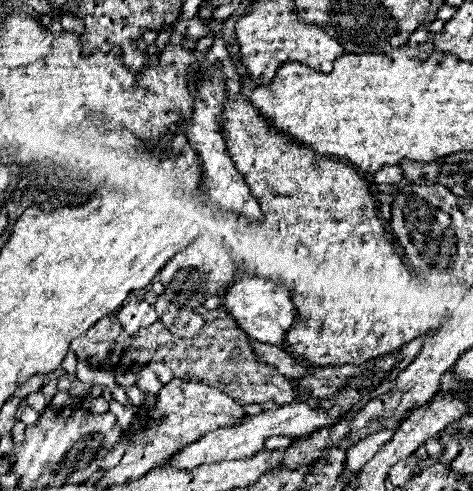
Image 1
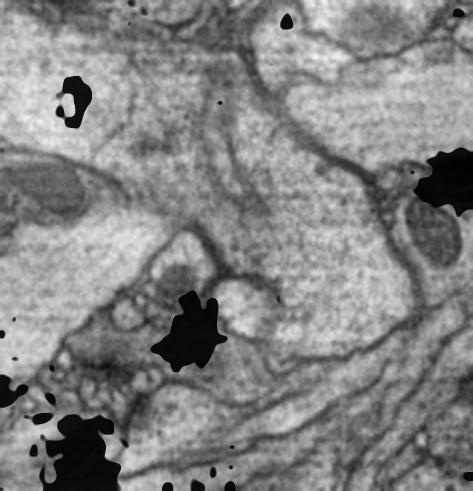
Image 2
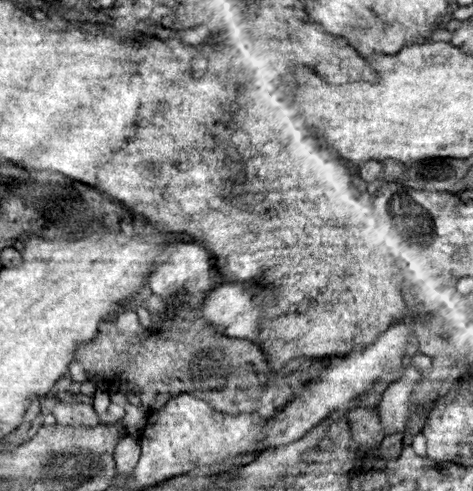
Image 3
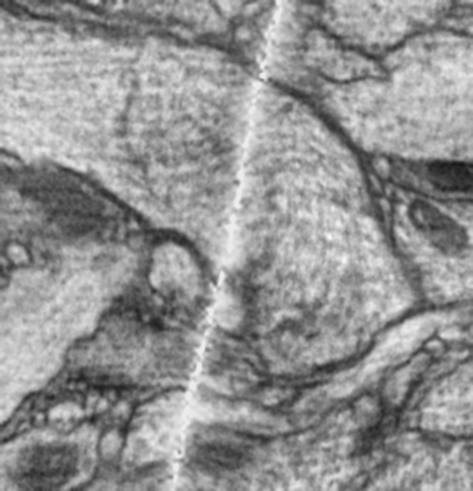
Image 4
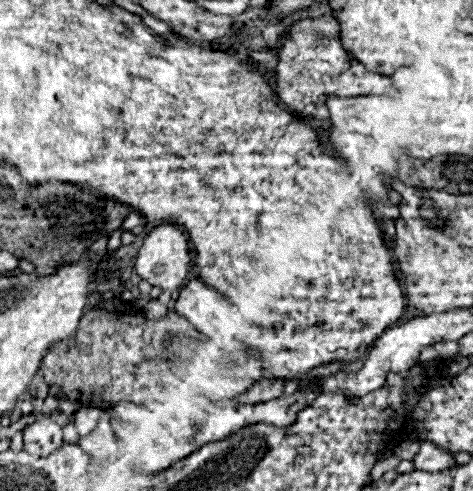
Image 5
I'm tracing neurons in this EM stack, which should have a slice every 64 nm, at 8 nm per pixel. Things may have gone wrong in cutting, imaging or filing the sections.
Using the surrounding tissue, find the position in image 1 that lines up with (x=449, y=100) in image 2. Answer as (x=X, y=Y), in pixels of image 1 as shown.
(x=439, y=99)

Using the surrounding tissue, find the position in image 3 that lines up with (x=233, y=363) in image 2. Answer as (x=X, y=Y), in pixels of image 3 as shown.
(x=236, y=369)

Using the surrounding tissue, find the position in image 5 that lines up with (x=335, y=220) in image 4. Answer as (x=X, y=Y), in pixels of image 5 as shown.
(x=332, y=235)

